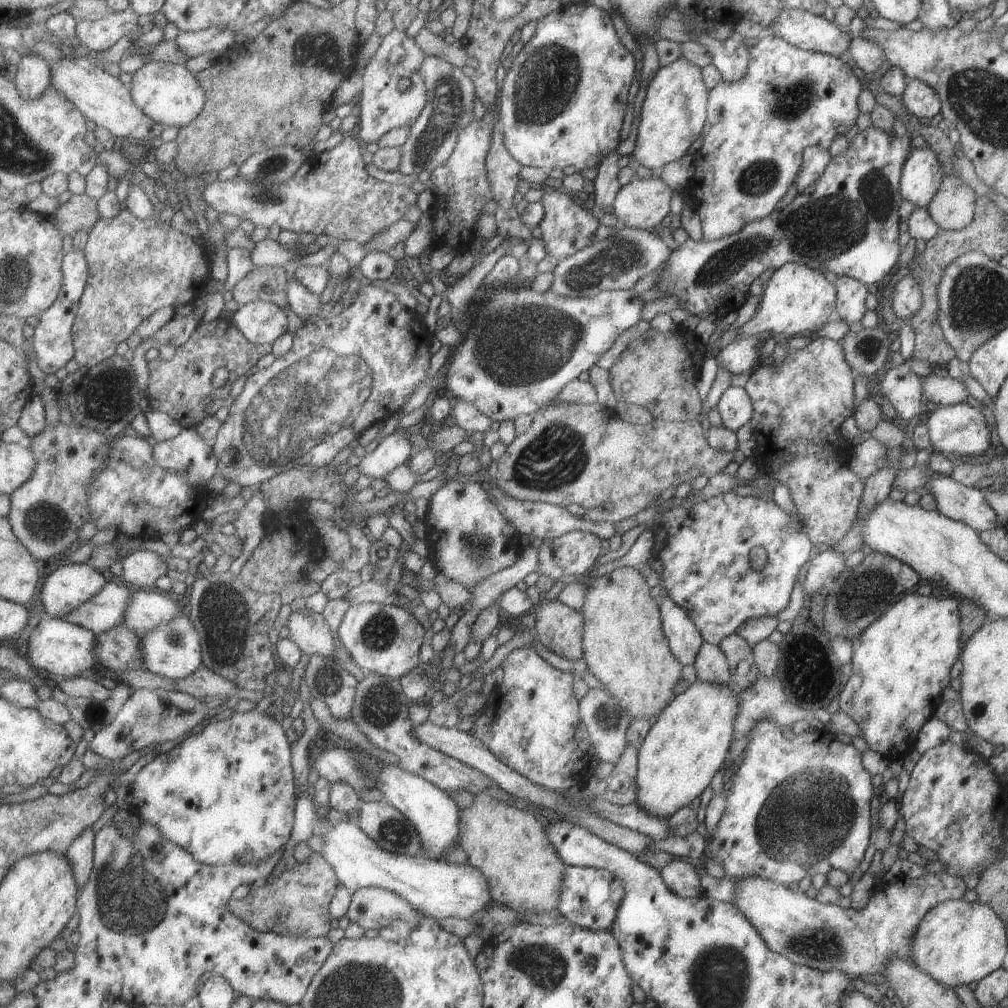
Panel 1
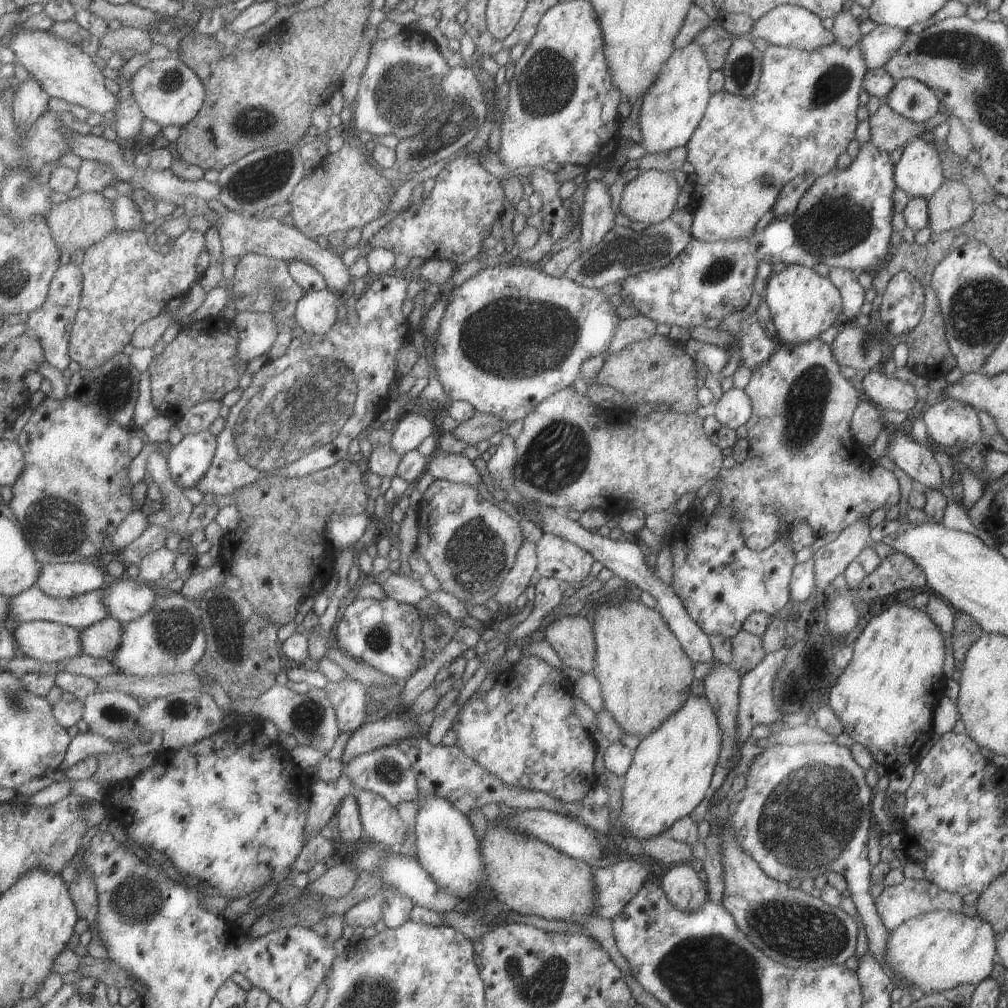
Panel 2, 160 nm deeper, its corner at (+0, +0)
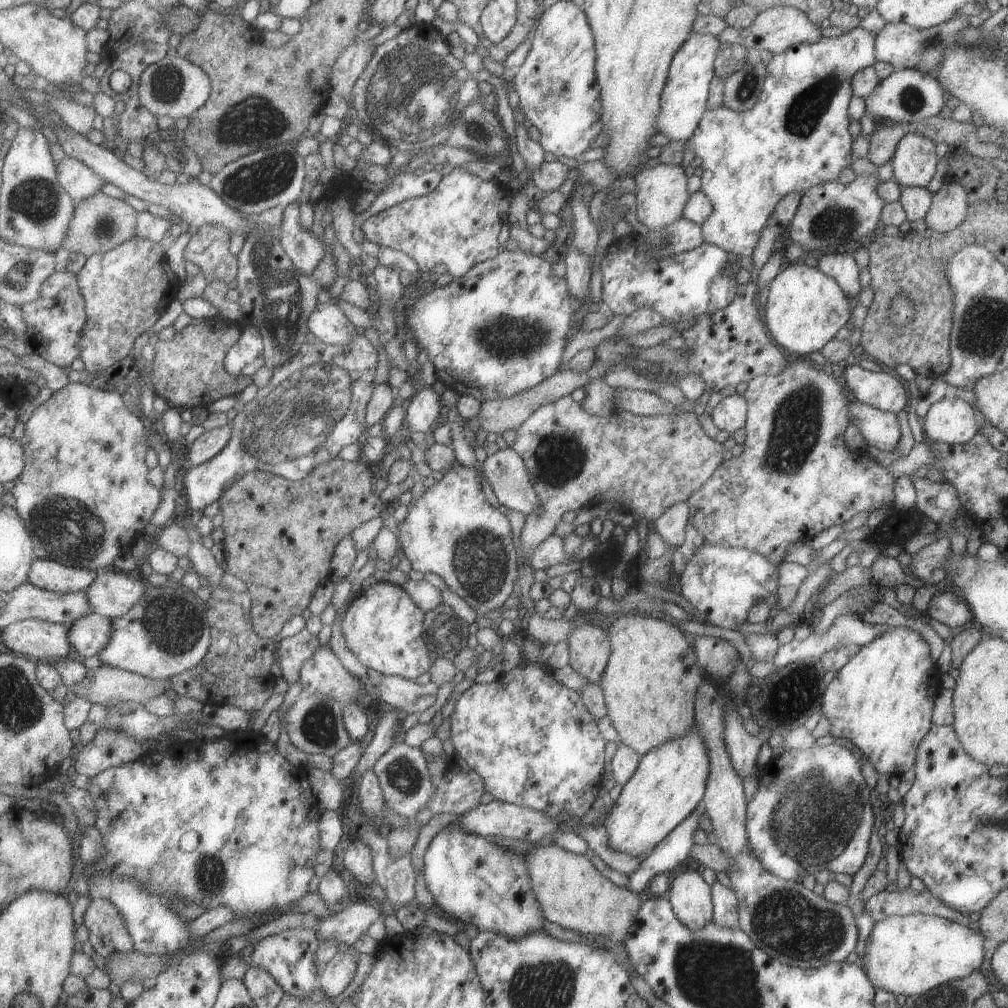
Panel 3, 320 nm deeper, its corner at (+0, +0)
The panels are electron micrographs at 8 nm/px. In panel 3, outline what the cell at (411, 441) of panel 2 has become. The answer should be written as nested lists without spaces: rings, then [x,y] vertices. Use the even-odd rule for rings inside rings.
[[[426,386],[406,402],[406,422],[409,432],[425,434],[444,413],[442,394],[435,388]]]

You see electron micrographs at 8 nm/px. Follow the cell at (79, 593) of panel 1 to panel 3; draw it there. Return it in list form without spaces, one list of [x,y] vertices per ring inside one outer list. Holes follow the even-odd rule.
[[[37,558],[29,574],[29,583],[58,594],[66,594],[87,591],[97,578],[98,572],[95,570],[72,568],[57,560]]]

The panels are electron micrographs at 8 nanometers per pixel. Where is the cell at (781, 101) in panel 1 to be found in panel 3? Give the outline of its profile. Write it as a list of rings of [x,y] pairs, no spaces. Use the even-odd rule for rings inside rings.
[[[858,26],[847,28],[841,36],[821,37],[811,44],[797,44],[787,48],[765,65],[765,80],[757,102],[744,112],[734,112],[722,104],[703,112],[687,145],[693,158],[701,162],[700,192],[705,194],[712,212],[701,222],[703,243],[719,246],[738,256],[753,254],[761,230],[775,204],[793,192],[803,196],[808,188],[825,182],[838,181],[839,172],[850,166],[852,138],[848,132],[847,108],[852,96],[851,78],[855,72],[872,66],[875,38],[871,32]]]

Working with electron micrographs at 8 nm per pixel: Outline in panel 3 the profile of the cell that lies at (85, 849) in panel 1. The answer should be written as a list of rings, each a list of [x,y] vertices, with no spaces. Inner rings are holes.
[[[103,898],[93,899],[85,912],[85,925],[95,953],[111,958],[117,952],[134,953],[133,938],[127,930],[123,914]]]

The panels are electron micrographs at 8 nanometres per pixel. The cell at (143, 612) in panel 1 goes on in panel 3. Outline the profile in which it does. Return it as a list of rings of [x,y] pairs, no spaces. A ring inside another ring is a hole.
[[[101,568],[95,584],[86,592],[94,613],[115,620],[126,616],[139,604],[147,585],[137,572]]]

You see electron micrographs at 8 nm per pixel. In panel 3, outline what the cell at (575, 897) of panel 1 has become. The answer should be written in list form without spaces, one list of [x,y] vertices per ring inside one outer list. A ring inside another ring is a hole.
[[[693,810],[689,817],[681,820],[670,834],[651,848],[649,856],[639,862],[637,870],[625,874],[627,884],[623,888],[633,894],[645,895],[648,884],[657,874],[673,870],[679,862],[685,860],[694,846],[693,832],[699,828],[699,816],[701,812]]]

